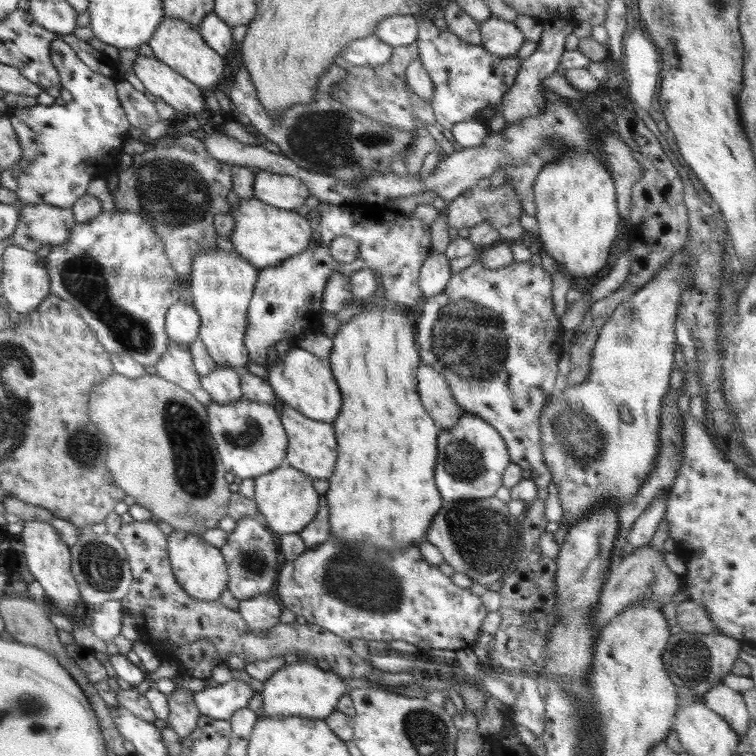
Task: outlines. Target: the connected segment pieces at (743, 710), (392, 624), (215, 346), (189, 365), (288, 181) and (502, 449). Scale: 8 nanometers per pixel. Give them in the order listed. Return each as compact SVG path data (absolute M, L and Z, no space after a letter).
M720 682L703 694L702 702L726 720L739 738L748 732L749 712L740 692Z
M333 536L322 544L305 550L293 561L287 561L276 581L276 596L284 609L303 616L306 623L316 624L344 641L361 639L376 646L404 640L417 646L422 652L471 648L484 634L482 624L489 612L482 598L472 594L468 588L454 585L438 566L430 565L423 559L418 544L411 544L400 550L380 552L379 548L373 547L369 542L348 544Z
M217 246L196 253L192 259L192 272L187 279L187 286L192 294L192 305L201 318L199 339L217 366L247 370L249 354L245 347L245 328L258 273L259 269L237 253L224 252Z
M170 343L161 359L155 364L157 375L177 384L190 392L205 407L213 400L201 385L201 374L193 365L192 355L187 346Z
M255 170L252 190L256 199L290 211L296 211L296 208L304 206L306 198L311 195L307 186L294 176L262 170Z
M462 412L454 428L441 428L437 436L437 459L435 468L435 485L444 502L458 499L484 499L494 497L496 490L502 486L504 469L510 464L510 457L502 435L483 418L475 414Z

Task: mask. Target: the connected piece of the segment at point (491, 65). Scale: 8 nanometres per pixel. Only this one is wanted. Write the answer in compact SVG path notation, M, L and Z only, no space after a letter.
M429 15L418 17L417 25L419 58L433 82L430 103L439 128L451 130L454 124L475 118L482 109L501 104L521 66L517 54L492 54L481 44L470 44L448 29L439 30Z

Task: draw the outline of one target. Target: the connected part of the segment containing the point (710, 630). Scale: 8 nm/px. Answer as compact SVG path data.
M692 600L684 601L676 608L678 626L683 632L696 632L702 634L722 634L720 629L710 621L706 608Z

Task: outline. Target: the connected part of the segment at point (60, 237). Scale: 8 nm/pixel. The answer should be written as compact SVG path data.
M17 201L19 224L12 234L13 243L36 253L43 246L62 245L75 225L71 208L58 208L48 204L30 206Z

